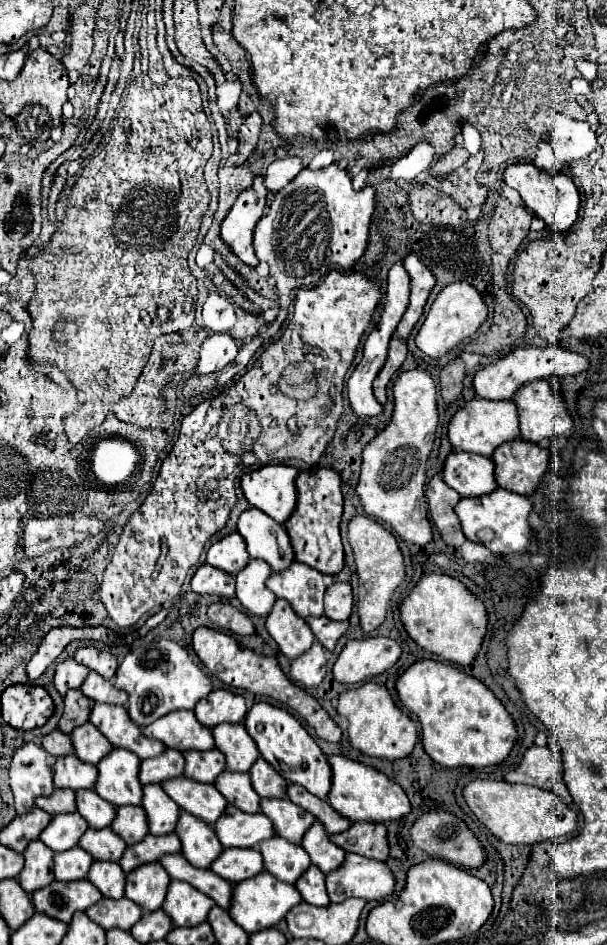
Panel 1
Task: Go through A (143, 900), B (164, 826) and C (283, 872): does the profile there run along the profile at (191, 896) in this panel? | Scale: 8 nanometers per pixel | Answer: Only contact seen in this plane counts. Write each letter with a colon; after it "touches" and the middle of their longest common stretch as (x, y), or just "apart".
A: touches (165, 894)
B: apart
C: apart

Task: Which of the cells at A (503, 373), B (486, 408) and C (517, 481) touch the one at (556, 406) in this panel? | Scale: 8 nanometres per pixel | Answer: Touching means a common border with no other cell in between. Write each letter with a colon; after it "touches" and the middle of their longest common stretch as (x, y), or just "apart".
A: touches (527, 383)
B: touches (518, 418)
C: touches (528, 441)

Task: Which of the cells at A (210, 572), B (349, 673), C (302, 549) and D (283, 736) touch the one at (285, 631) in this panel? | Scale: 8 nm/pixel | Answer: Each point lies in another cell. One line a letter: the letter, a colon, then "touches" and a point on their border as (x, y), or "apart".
A: apart
B: apart
C: apart
D: apart

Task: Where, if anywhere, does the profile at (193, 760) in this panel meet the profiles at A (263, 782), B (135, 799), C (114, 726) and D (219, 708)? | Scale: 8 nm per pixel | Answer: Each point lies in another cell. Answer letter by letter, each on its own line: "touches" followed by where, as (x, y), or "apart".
A: apart
B: apart
C: apart
D: apart

